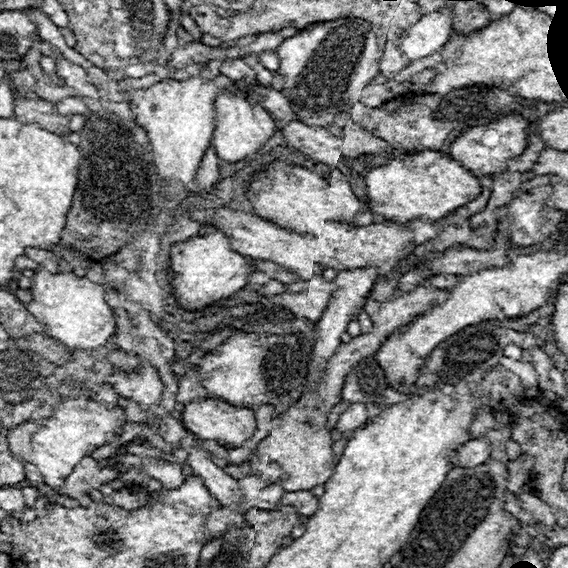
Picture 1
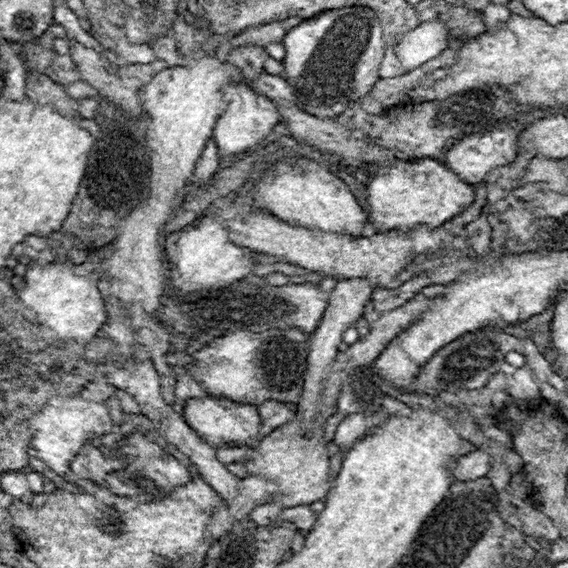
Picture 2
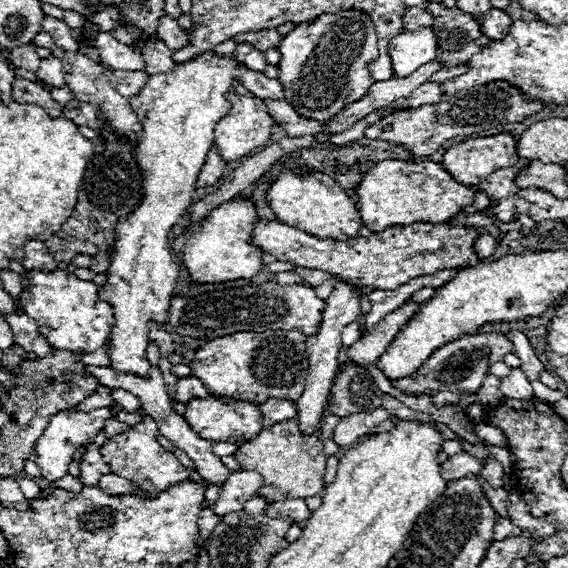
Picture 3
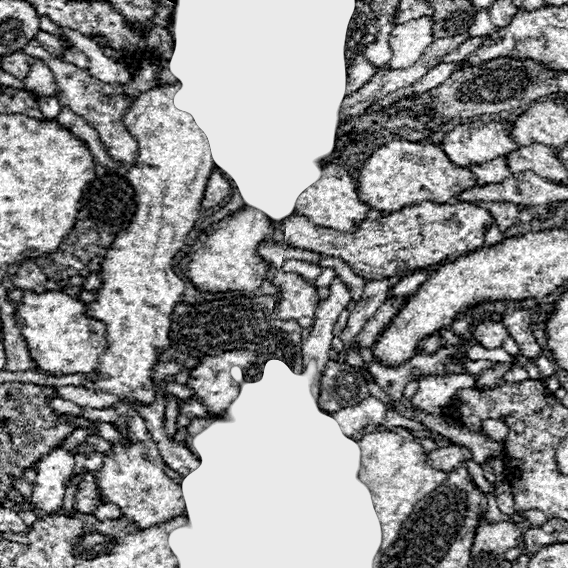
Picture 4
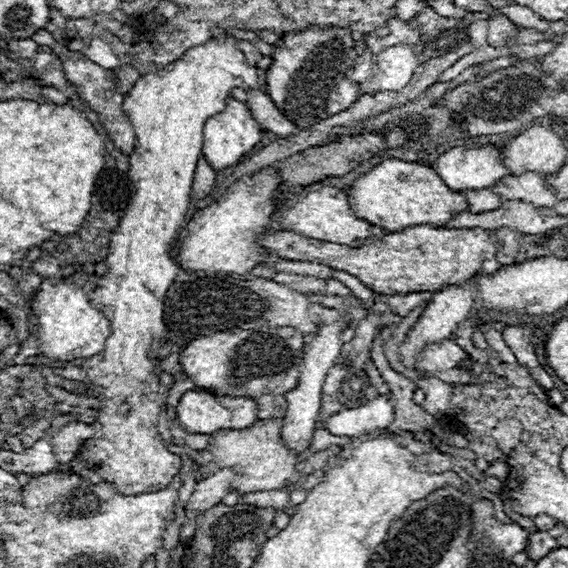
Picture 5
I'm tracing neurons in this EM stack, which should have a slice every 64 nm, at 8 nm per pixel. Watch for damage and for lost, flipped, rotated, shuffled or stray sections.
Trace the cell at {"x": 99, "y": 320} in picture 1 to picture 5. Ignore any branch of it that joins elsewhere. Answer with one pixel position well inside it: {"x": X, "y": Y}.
{"x": 68, "y": 329}

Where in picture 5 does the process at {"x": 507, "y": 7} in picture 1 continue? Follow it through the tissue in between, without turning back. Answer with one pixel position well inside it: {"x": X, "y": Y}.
{"x": 502, "y": 30}

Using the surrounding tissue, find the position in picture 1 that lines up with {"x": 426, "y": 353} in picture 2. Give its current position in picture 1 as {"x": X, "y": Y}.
{"x": 427, "y": 346}

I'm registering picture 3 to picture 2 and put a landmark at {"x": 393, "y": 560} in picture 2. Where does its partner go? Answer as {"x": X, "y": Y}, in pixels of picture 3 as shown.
{"x": 389, "y": 556}

